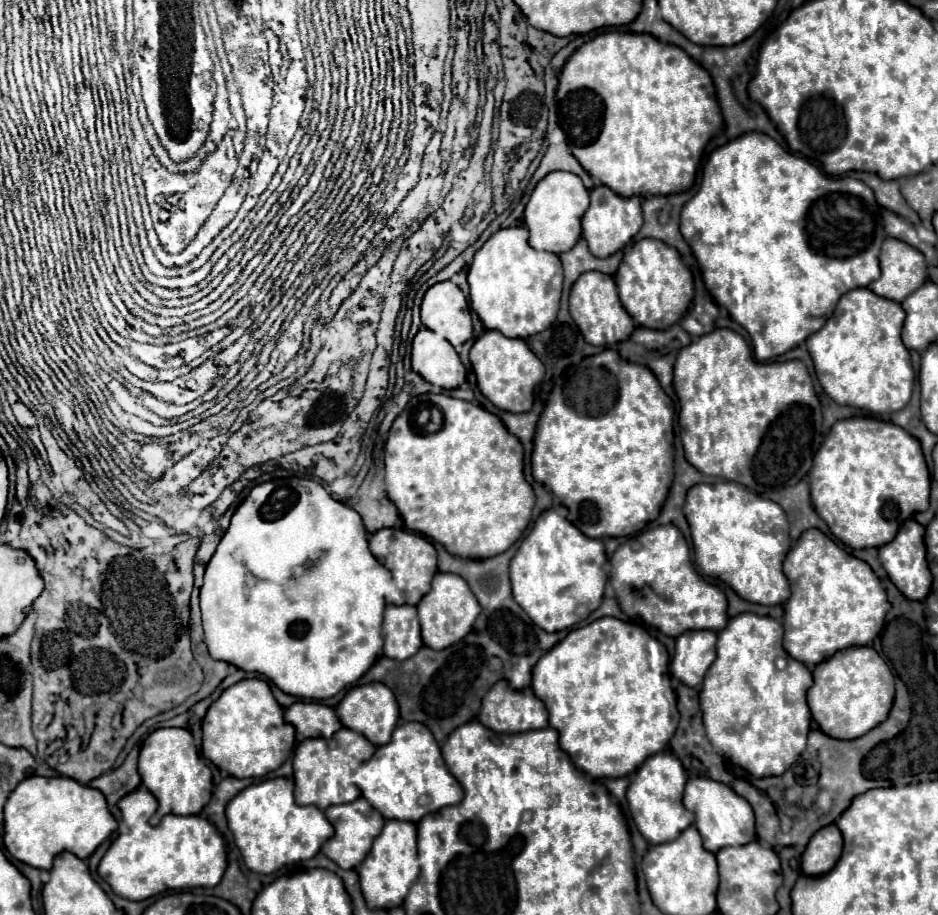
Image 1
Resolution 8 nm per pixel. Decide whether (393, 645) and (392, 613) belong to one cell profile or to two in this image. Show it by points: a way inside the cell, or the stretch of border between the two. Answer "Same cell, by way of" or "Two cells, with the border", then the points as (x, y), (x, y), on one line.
Same cell, by way of (389, 630)

